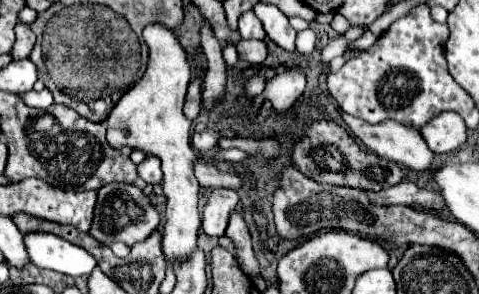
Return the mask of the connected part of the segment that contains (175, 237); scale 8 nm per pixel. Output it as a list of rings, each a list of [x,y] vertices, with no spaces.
[[[147,25],[143,31],[145,43],[149,45],[149,67],[145,75],[115,103],[107,117],[107,141],[113,149],[139,149],[151,153],[163,163],[163,193],[167,197],[167,223],[163,227],[163,253],[167,263],[173,265],[191,255],[197,247],[197,231],[201,217],[197,211],[199,181],[193,175],[193,163],[199,159],[191,145],[191,127],[183,115],[183,101],[187,85],[191,81],[191,63],[187,53],[181,49],[175,33],[163,25]]]

